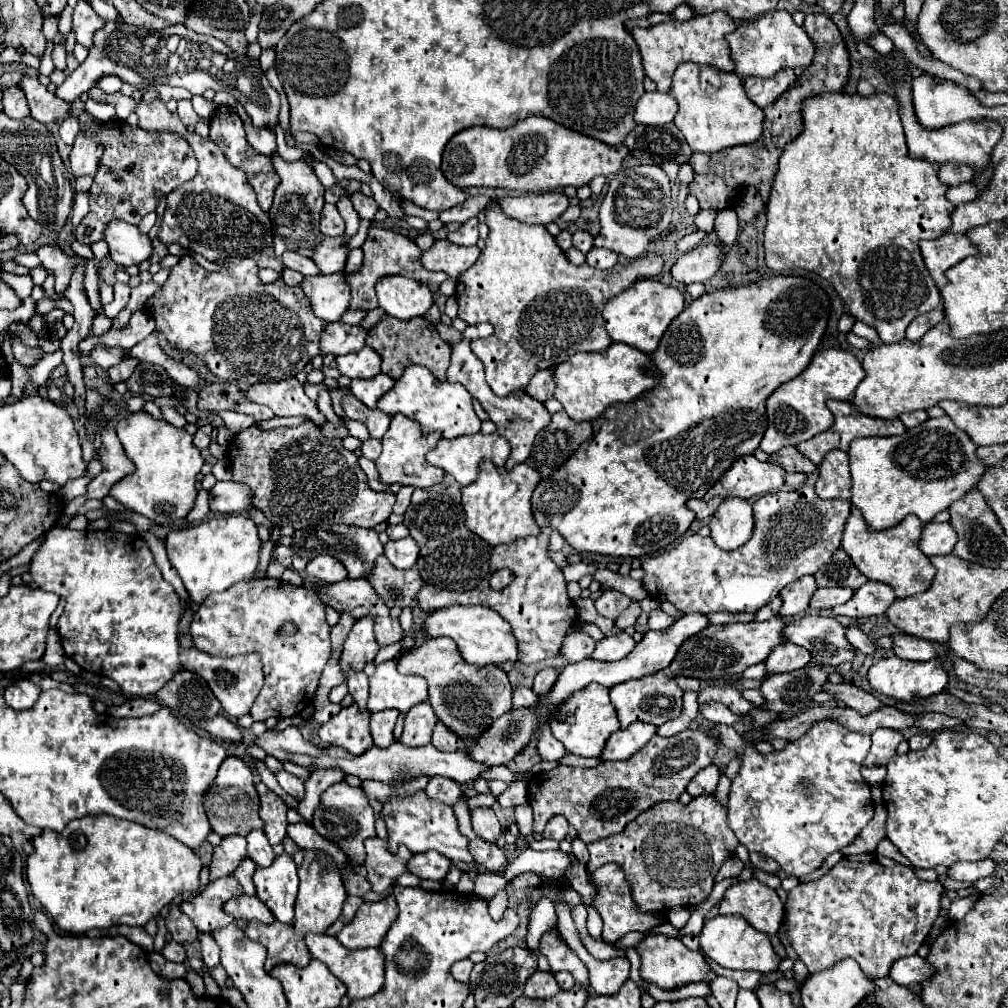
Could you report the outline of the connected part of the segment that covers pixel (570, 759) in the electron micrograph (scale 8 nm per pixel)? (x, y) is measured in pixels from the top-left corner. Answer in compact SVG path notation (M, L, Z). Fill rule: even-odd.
M567 754L567 756L563 756L561 762L571 764L571 766L579 766L579 768L593 768L593 766L601 764L601 758L581 758L581 756L571 756L571 754Z

